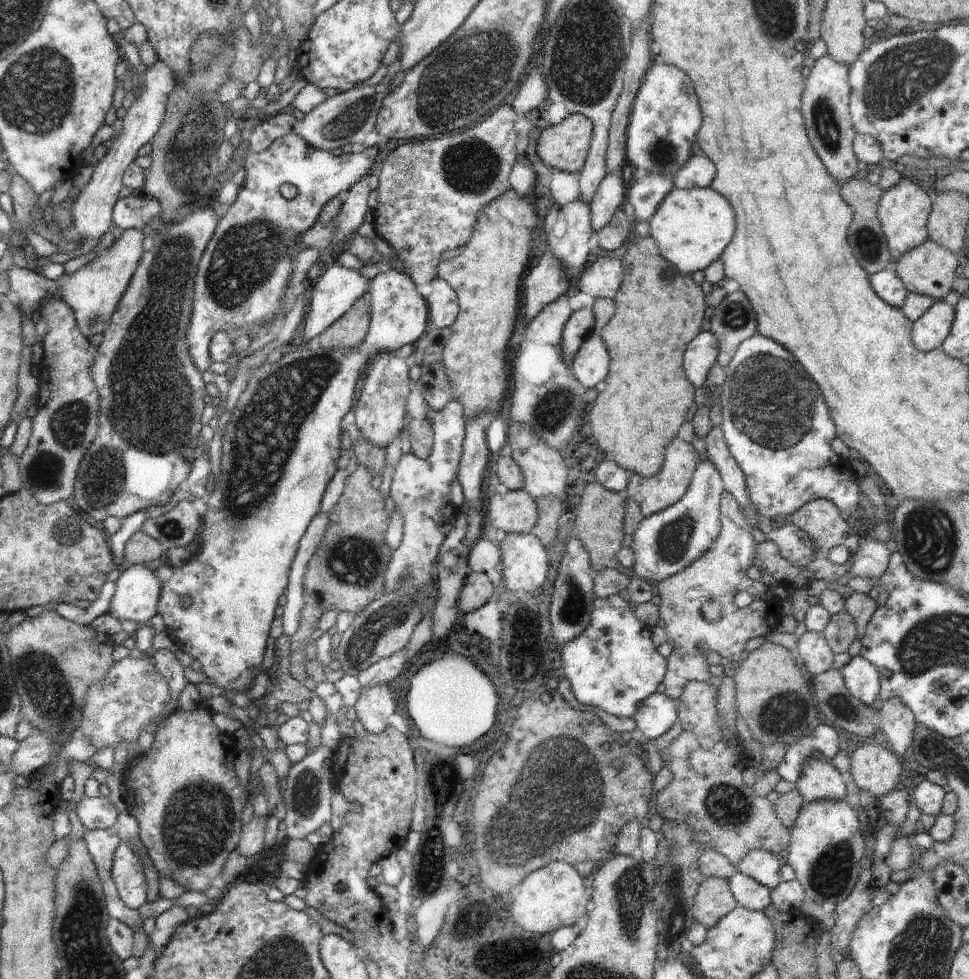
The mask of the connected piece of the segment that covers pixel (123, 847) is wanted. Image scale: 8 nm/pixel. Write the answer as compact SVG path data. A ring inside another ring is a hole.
M120 843L113 854L111 877L122 902L137 911L147 902L147 878L139 858L126 843Z

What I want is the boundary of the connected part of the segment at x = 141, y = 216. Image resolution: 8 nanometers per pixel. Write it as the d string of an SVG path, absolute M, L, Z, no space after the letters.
M142 192L133 193L125 199L120 199L113 206L113 222L123 230L130 225L142 228L143 224L160 214L159 201Z

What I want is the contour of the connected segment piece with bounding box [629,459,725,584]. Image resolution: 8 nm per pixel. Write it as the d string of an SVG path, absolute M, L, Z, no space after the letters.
M709 459L700 460L694 469L686 494L676 504L662 509L652 516L643 517L643 521L634 531L633 543L629 547L632 549L636 560L631 567L635 574L634 577L645 580L649 584L657 584L676 573L682 572L689 564L703 557L704 552L716 542L720 534L719 506L724 491L725 488L716 467Z

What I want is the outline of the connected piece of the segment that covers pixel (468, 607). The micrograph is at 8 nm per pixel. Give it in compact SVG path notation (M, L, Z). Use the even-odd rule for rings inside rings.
M471 571L462 585L457 607L464 614L471 613L484 606L495 595L495 589L486 573Z

